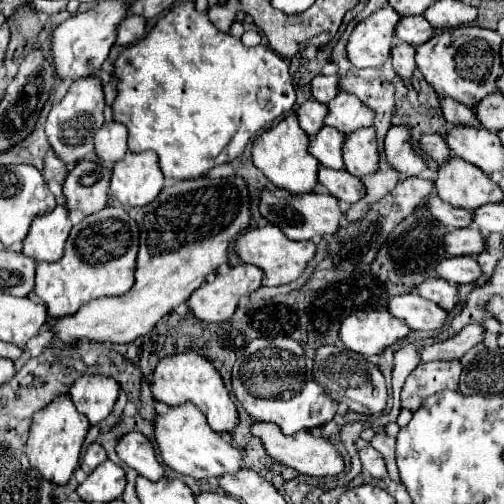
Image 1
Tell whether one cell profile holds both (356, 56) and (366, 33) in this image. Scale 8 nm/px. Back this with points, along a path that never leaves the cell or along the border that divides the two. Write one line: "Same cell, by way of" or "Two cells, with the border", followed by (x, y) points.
Same cell, by way of (360, 44)

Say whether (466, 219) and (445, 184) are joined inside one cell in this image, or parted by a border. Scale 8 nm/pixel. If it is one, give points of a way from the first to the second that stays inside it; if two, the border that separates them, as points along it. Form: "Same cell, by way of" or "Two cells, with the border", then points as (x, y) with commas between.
Two cells, with the border (434, 192), (438, 193), (438, 196), (444, 202), (448, 202), (448, 204), (451, 204), (456, 208), (465, 208), (472, 211)

